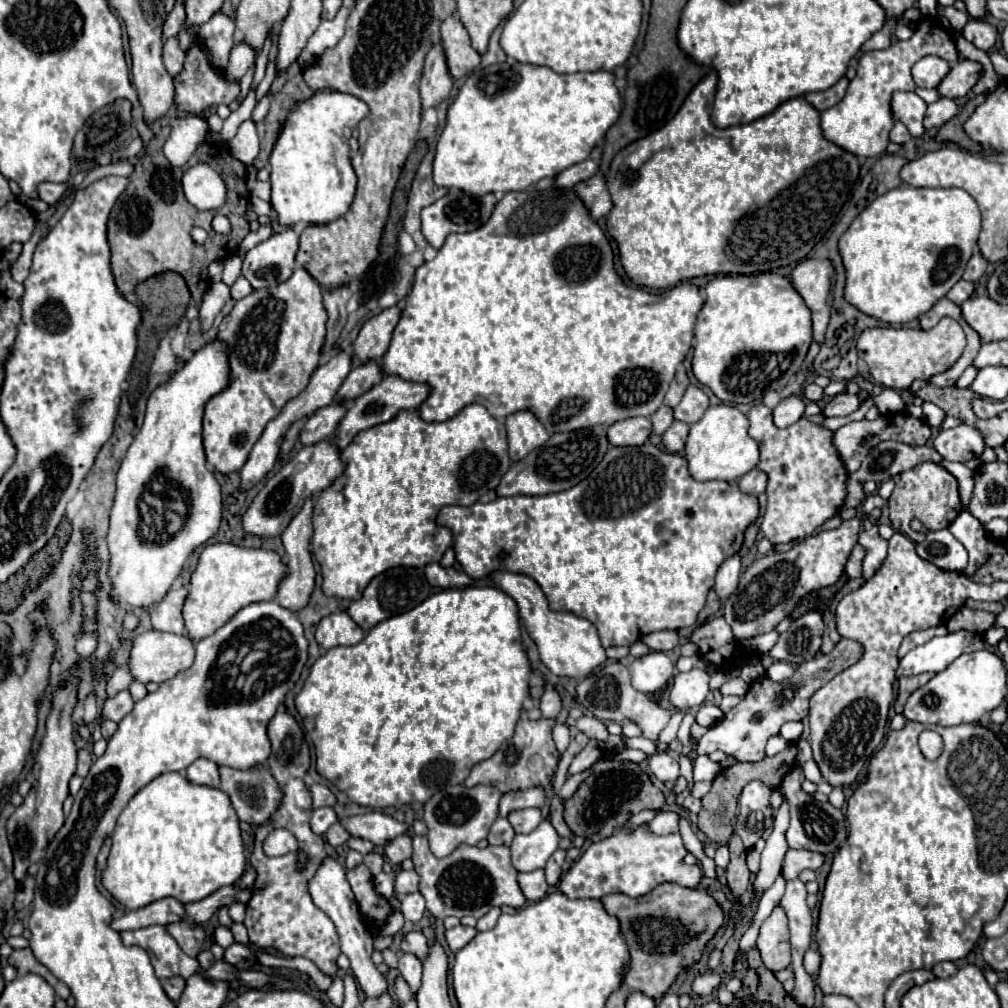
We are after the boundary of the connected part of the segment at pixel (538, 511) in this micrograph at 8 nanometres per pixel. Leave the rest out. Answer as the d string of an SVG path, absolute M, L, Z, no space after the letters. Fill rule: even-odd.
M645 443L641 447L611 447L607 451L607 455L603 457L603 461L595 467L593 475L583 479L581 483L577 483L575 487L571 487L567 491L549 493L549 495L541 495L541 497L497 497L495 501L473 503L469 507L455 507L455 505L443 507L437 515L437 525L447 527L453 533L455 557L469 577L485 579L493 571L523 573L523 575L535 579L543 591L555 591L555 607L559 607L559 611L569 611L577 617L583 617L583 619L589 619L591 623L595 623L595 627L599 629L601 643L605 647L611 647L611 645L629 647L631 643L639 641L647 633L695 625L697 613L705 605L707 591L713 587L719 565L741 549L743 533L745 533L747 525L757 519L757 515L759 515L757 497L743 495L735 483L727 483L727 481L699 483L699 481L691 479L685 457L661 451L653 443Z

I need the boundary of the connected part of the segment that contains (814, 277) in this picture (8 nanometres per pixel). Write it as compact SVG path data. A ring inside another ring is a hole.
M803 259L791 271L789 279L797 293L803 297L805 305L811 309L813 321L813 341L823 343L825 329L829 323L829 291L831 291L833 267L827 259Z

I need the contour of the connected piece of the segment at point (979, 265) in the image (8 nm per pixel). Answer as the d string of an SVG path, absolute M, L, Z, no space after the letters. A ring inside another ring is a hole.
M975 251L973 257L969 259L967 267L965 267L963 279L965 279L965 281L971 281L971 283L979 281L979 279L983 277L983 273L985 273L985 267L987 267L987 261L983 259L983 255L979 255L979 251Z

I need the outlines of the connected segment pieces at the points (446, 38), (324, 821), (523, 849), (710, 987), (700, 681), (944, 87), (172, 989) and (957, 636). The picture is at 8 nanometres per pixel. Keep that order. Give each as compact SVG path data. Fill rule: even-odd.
M451 15L441 23L441 39L449 73L455 79L471 73L481 63L481 55L473 49L471 37L457 15Z
M331 807L315 809L313 815L311 815L311 831L315 835L323 835L335 821L337 821L337 815L335 815L335 811Z
M545 819L527 835L515 835L511 843L511 863L517 871L535 871L545 867L547 859L559 847L559 835Z
M709 971L709 973L705 973L705 975L701 975L701 977L697 977L697 979L693 981L693 991L699 993L699 995L709 995L709 993L713 993L719 985L721 985L719 975L717 975L715 971Z
M691 669L679 673L669 687L669 699L679 709L697 709L709 693L709 673L705 669Z
M963 59L951 67L951 71L937 85L937 91L941 93L941 97L949 97L949 99L965 97L971 91L971 87L977 83L979 71L981 71L979 63Z
M171 977L171 979L161 979L161 985L163 985L163 991L167 993L167 997L171 1001L179 1001L183 989L185 989L185 979L179 979L179 977Z
M967 631L949 633L945 637L933 637L925 645L919 645L911 649L897 667L897 677L911 677L925 671L939 673L949 663L953 663L959 655L979 651L983 649L983 641L977 635L971 635Z

